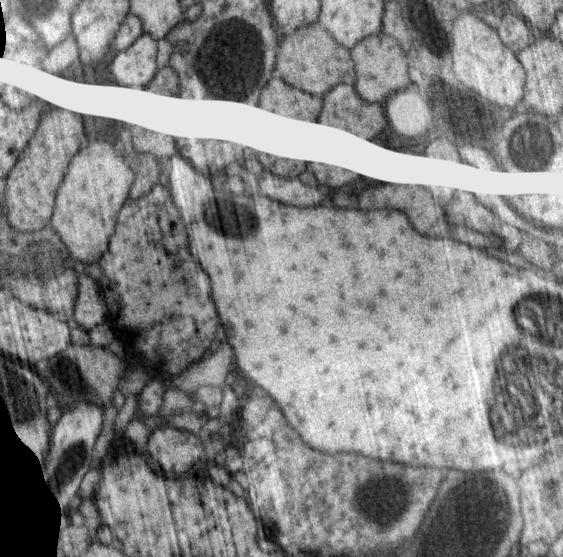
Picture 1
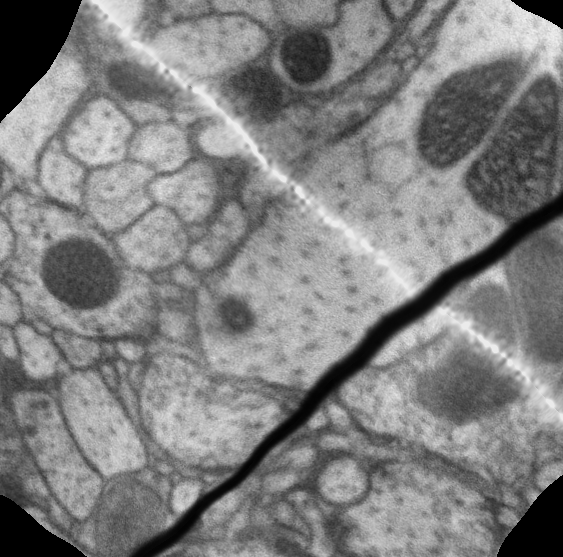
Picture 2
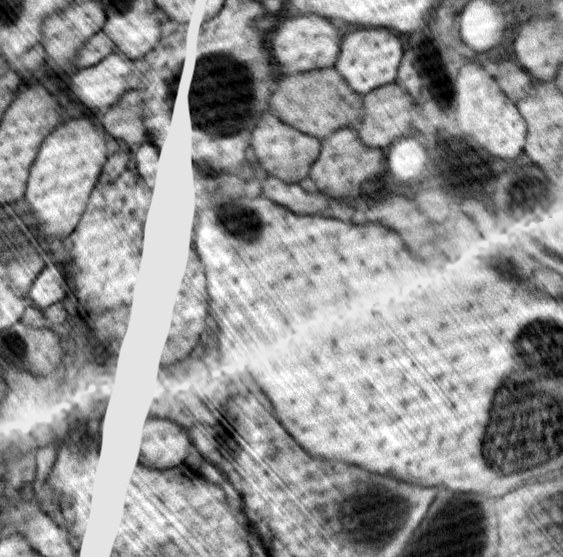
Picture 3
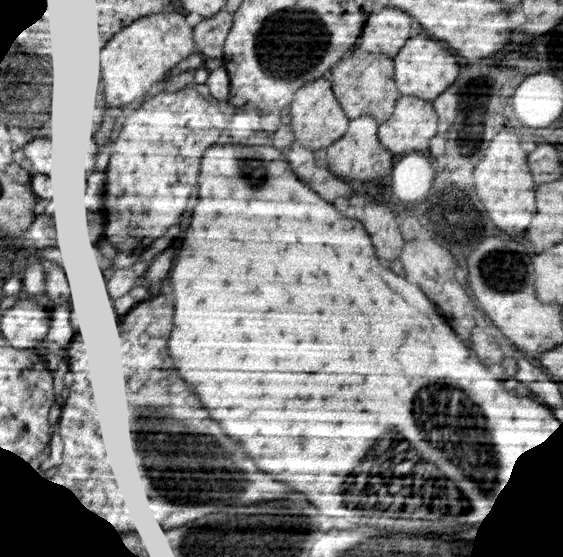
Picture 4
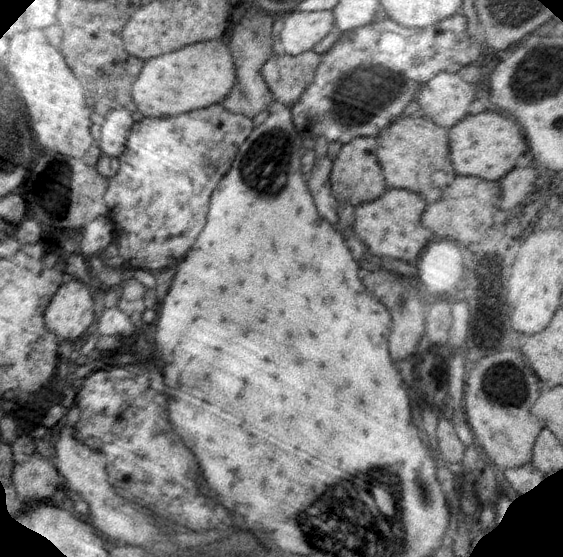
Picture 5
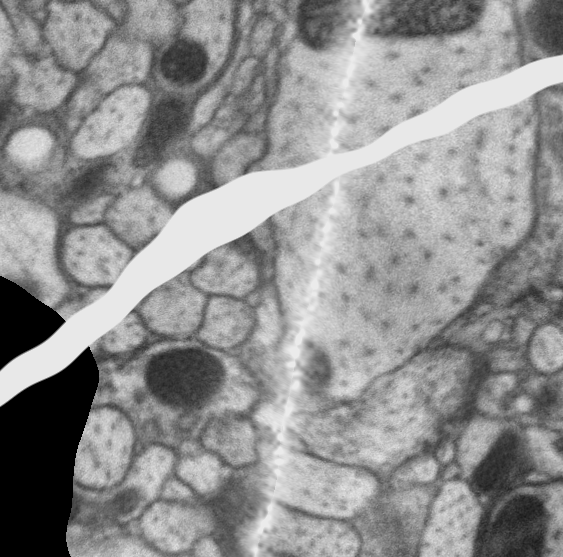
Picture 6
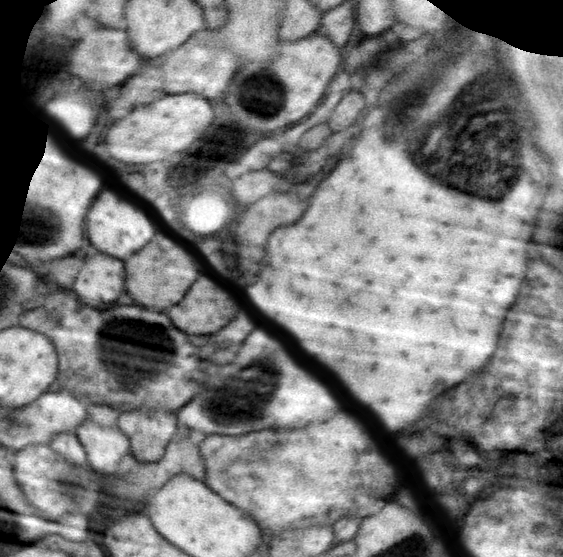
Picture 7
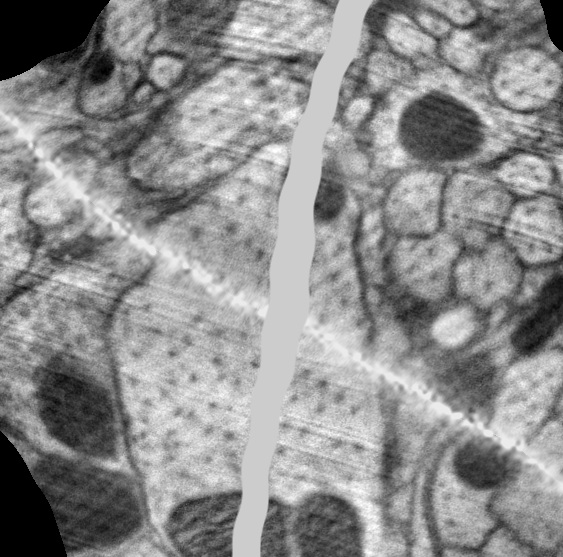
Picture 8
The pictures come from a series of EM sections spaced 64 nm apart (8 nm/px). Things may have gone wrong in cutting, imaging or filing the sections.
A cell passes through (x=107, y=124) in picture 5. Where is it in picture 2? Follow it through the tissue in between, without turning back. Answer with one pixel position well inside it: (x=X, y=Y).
(x=186, y=496)

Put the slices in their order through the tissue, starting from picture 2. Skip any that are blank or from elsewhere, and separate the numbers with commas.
2, 4, 8, 3, 1, 6, 7, 5

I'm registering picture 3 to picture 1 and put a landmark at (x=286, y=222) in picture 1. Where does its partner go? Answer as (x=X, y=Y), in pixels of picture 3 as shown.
(x=285, y=228)

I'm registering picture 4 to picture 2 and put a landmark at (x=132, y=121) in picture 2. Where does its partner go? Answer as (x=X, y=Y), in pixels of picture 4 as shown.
(x=434, y=97)

